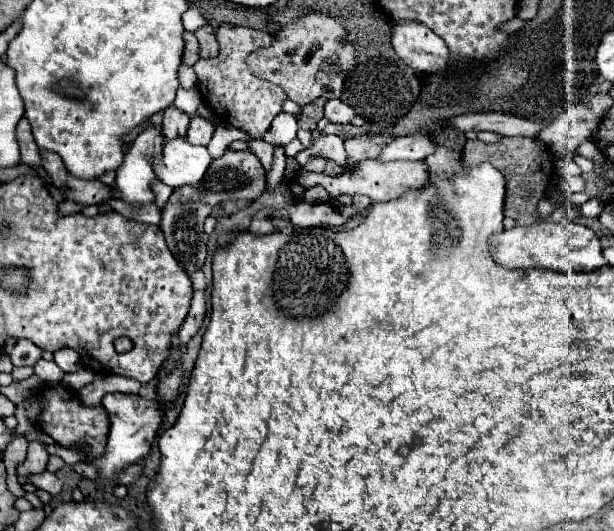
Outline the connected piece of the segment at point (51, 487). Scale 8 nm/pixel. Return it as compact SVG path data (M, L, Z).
M43 471L43 473L37 473L37 475L27 475L27 477L37 489L43 489L51 495L57 495L61 491L61 481L57 479L57 475L53 475L49 471Z

